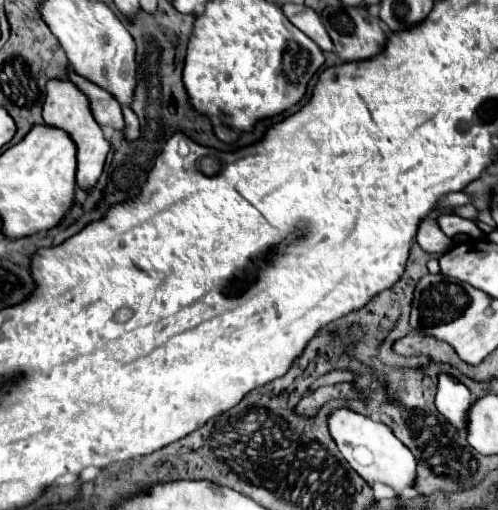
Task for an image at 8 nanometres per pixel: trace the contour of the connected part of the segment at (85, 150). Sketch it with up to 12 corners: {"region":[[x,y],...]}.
{"region":[[49,79],[43,119],[77,145],[77,185],[89,191],[109,141],[87,95]]}

